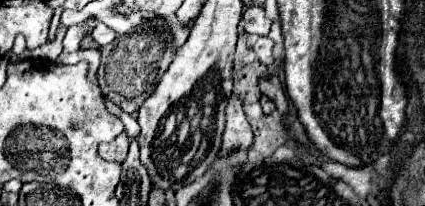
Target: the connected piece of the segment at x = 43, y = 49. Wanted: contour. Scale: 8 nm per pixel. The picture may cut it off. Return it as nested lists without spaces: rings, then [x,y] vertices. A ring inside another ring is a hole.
[[[60,24],[58,30],[56,30],[56,38],[52,42],[46,42],[40,48],[34,48],[32,56],[34,58],[44,58],[44,60],[56,60],[58,54],[62,52],[62,38],[64,38],[64,34],[66,34],[66,26]]]

